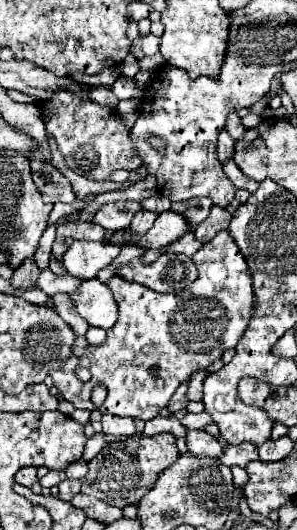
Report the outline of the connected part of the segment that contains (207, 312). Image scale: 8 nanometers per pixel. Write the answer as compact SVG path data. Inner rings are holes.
M220 231L212 241L202 245L192 259L198 267L198 279L176 293L156 293L116 275L108 281L118 305L118 321L108 329L106 341L96 347L88 345L82 357L70 355L60 369L50 371L58 393L66 401L76 409L94 411L96 405L90 401L92 387L104 383L108 397L98 409L100 413L148 421L158 417L178 385L188 381L192 373L206 369L218 361L226 349L238 345L254 305L252 279L240 249L228 231ZM76 367L88 367L92 379L82 383L74 373Z

